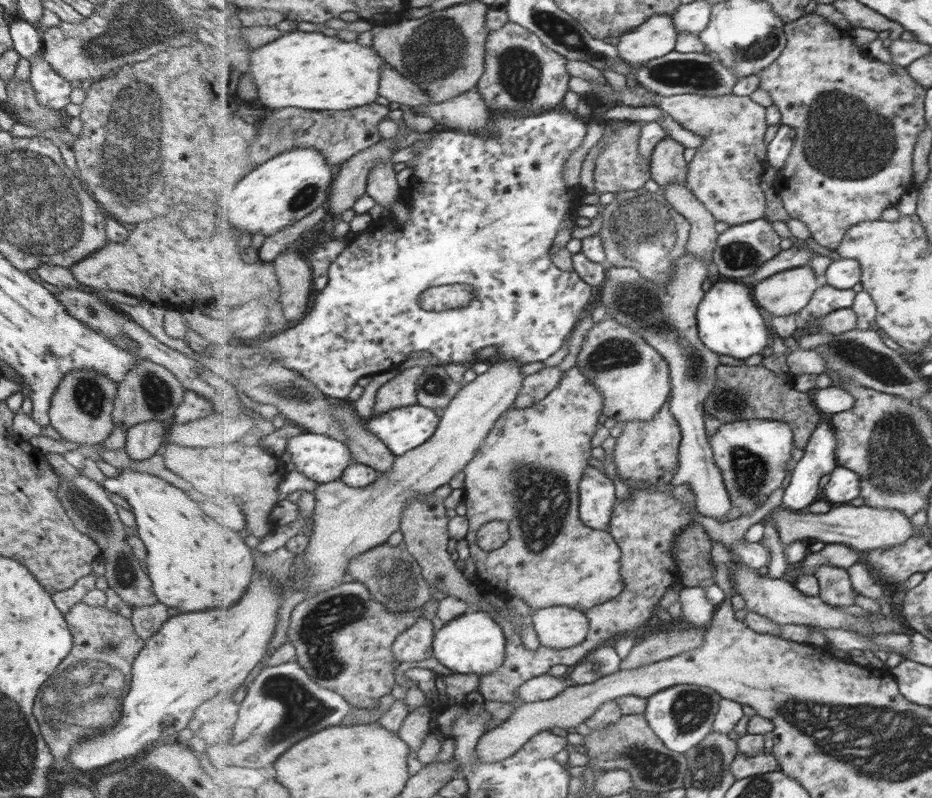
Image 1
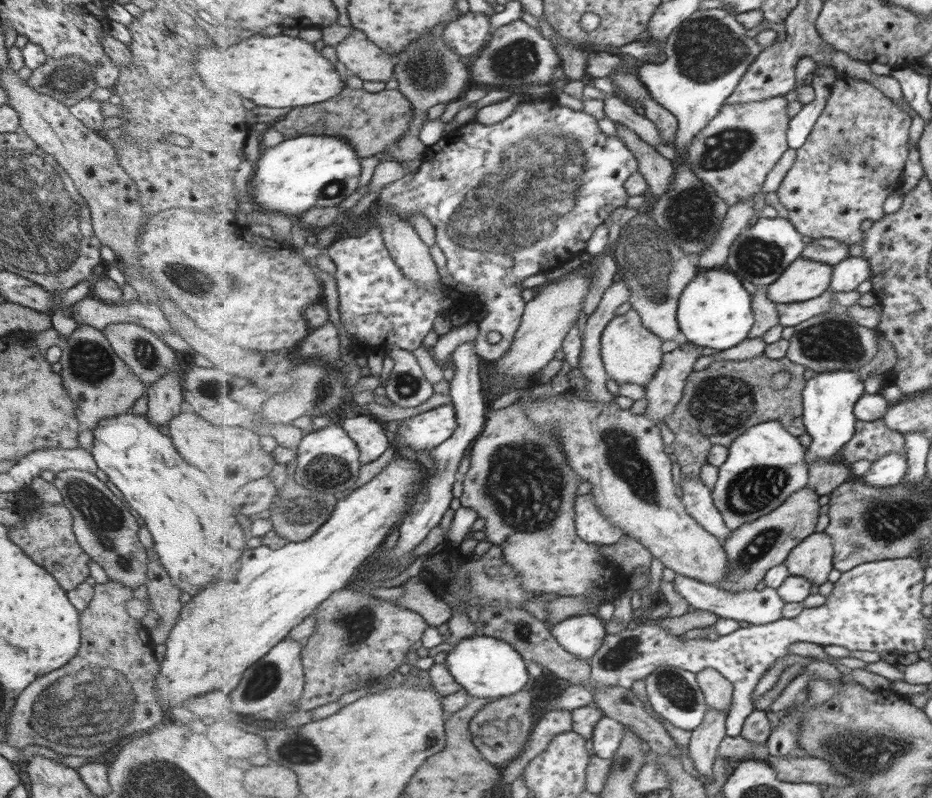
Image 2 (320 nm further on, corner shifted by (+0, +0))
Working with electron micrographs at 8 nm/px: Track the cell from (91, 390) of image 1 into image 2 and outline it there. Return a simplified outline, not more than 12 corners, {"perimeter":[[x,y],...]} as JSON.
{"perimeter":[[76,326],[61,386],[91,430],[145,394],[103,331]]}

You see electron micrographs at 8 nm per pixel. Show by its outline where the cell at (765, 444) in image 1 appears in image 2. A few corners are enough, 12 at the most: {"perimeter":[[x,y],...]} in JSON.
{"perimeter":[[780,421],[728,448],[712,490],[734,531],[810,481],[807,450]]}

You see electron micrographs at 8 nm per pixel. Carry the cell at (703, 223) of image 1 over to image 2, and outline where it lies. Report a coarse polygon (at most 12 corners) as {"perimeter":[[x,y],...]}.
{"perimeter":[[632,128],[619,138],[634,152],[655,198],[672,189],[675,161],[661,156]]}

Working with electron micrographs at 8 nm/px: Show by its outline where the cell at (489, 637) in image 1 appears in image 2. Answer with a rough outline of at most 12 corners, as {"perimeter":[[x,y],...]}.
{"perimeter":[[487,635],[446,654],[472,696],[500,699],[533,678],[511,643]]}

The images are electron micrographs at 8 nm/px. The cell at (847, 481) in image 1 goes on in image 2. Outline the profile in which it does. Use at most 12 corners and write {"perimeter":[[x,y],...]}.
{"perimeter":[[888,454],[860,478],[871,486],[899,484],[906,455]]}

